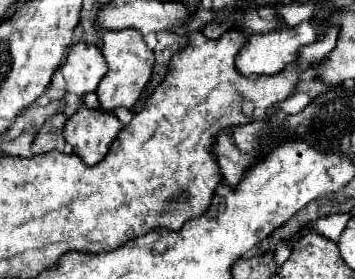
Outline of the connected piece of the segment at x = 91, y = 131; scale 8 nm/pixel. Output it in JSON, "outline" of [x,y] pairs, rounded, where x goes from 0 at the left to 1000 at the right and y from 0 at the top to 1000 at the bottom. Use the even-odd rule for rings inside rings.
{"outline":[[[228,380],[200,423],[189,423],[177,495],[194,538],[256,595],[296,566],[341,459],[346,444],[324,423],[324,409]]]}

